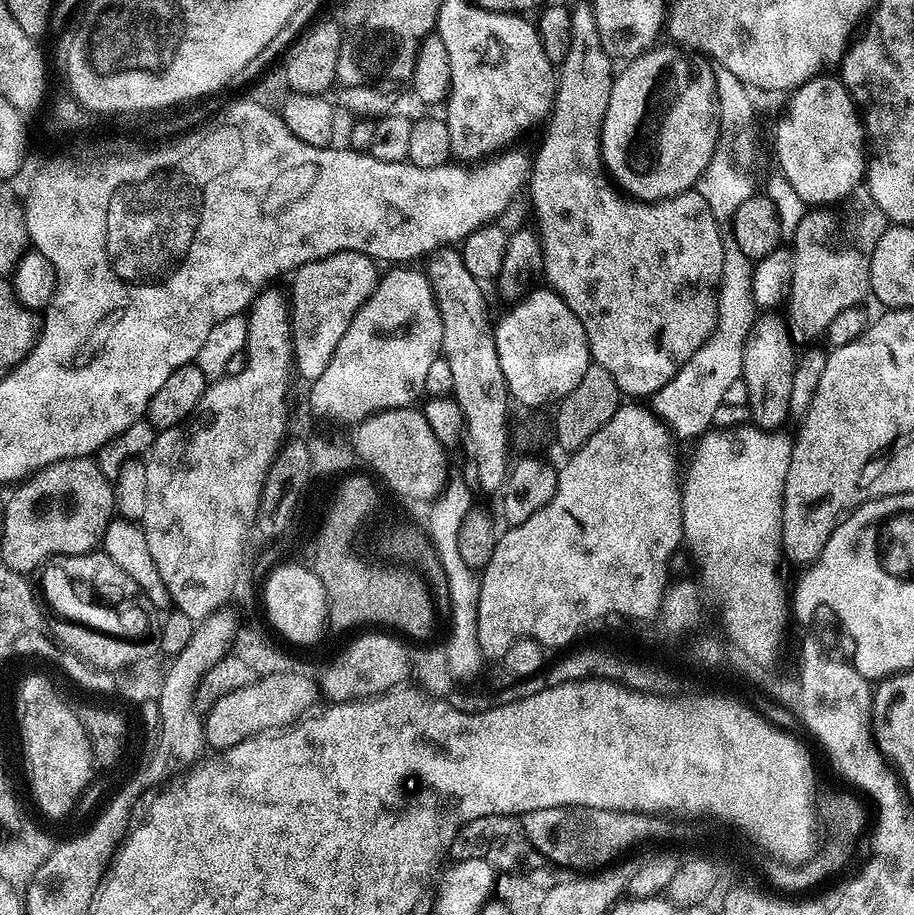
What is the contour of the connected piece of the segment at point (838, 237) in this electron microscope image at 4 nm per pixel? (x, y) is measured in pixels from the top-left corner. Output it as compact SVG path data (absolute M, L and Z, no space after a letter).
M856 199L837 208L813 207L800 219L791 237L793 282L786 301L786 323L797 346L819 341L816 339L827 333L830 322L840 311L857 307L863 301L860 299L869 295L871 253L878 238L890 227L890 221L872 199Z

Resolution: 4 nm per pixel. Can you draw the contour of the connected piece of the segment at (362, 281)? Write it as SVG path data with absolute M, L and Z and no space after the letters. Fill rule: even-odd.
M335 252L296 269L290 291L290 323L292 326L292 354L294 368L305 382L311 382L330 366L346 326L370 298L378 279L377 261L361 252Z

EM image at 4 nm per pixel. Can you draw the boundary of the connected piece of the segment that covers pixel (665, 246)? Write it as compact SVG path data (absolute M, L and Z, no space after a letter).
M584 2L580 4L577 8L573 7L571 9L572 14L572 25L570 26L570 50L566 52L566 58L558 66L558 79L556 82L556 100L552 104L551 113L546 121L546 129L548 128L548 133L544 136L544 141L540 144L540 149L536 152L536 161L533 159L530 164L530 189L532 188L532 208L536 211L536 225L534 225L535 231L540 237L540 250L544 255L544 260L542 263L542 276L544 276L548 281L546 281L547 287L562 298L562 302L566 302L566 306L570 306L570 310L574 310L574 314L578 318L578 322L582 322L582 330L586 330L586 338L588 339L588 354L589 357L598 366L602 366L602 370L608 371L610 373L610 378L614 378L614 382L620 388L621 393L628 398L644 398L640 396L645 396L645 398L651 398L656 392L662 390L668 382L670 382L675 375L678 374L682 365L687 362L688 359L694 354L696 350L708 338L710 338L713 331L716 329L716 294L719 290L719 275L722 271L722 247L721 239L718 236L718 224L714 222L714 217L710 212L710 207L707 206L705 198L702 198L702 194L697 192L697 190L689 190L686 192L679 192L676 196L671 196L665 200L638 200L635 198L629 198L613 181L610 179L605 166L604 157L600 154L600 131L602 130L602 122L604 121L604 115L606 114L606 106L610 102L610 90L612 89L612 81L614 79L614 62L606 54L606 50L602 50L602 38L598 38L598 26L596 25L596 19L592 13L591 3Z

